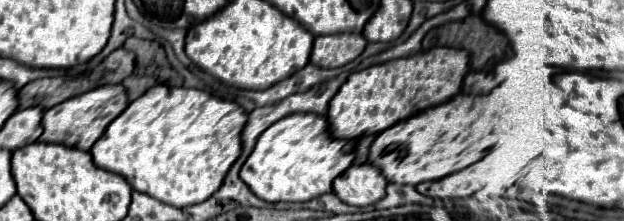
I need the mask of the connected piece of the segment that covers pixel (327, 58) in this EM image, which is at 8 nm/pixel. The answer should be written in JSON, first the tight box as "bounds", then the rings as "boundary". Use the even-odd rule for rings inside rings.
{"bounds":[310,34,368,68],"boundary":[[[332,34],[318,36],[312,46],[310,62],[320,68],[338,68],[358,58],[368,42],[362,34]]]}

